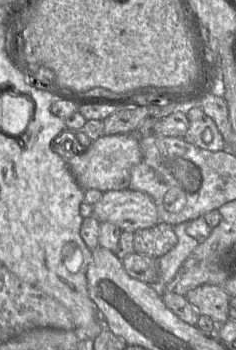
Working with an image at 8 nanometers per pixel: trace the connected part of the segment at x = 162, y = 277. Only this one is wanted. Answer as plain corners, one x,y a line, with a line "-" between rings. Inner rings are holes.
189,222
174,225
173,231
176,234
177,244
165,255
155,258
157,260
157,287
161,290
177,274
178,270
188,256
199,245
199,242
186,233

